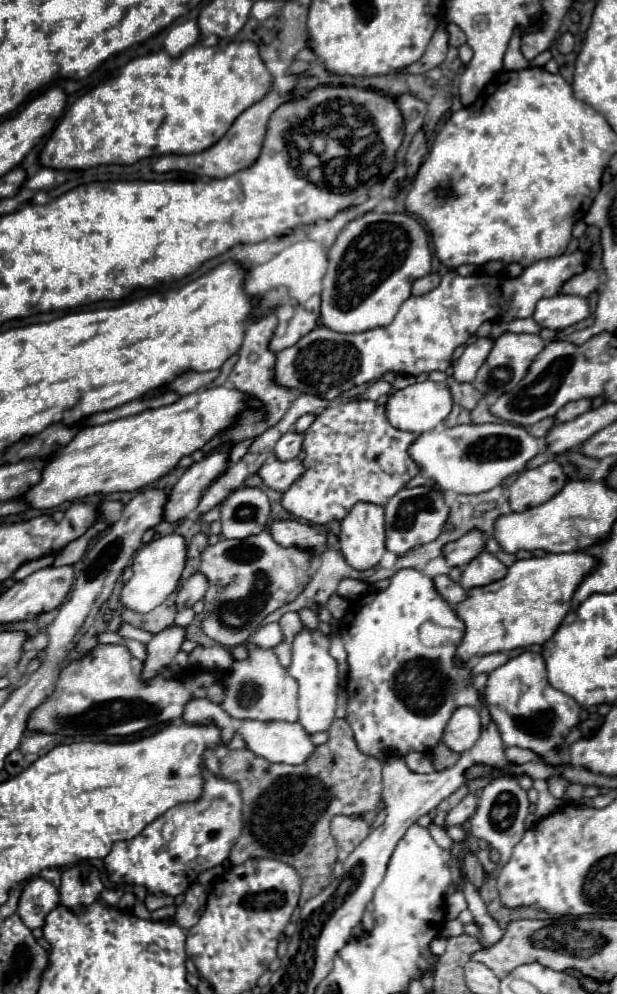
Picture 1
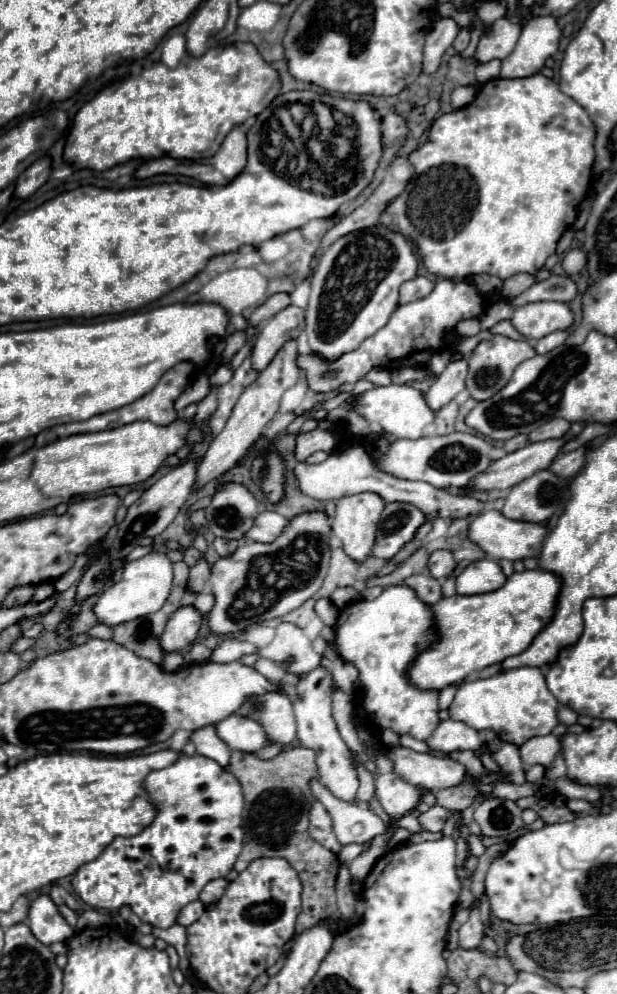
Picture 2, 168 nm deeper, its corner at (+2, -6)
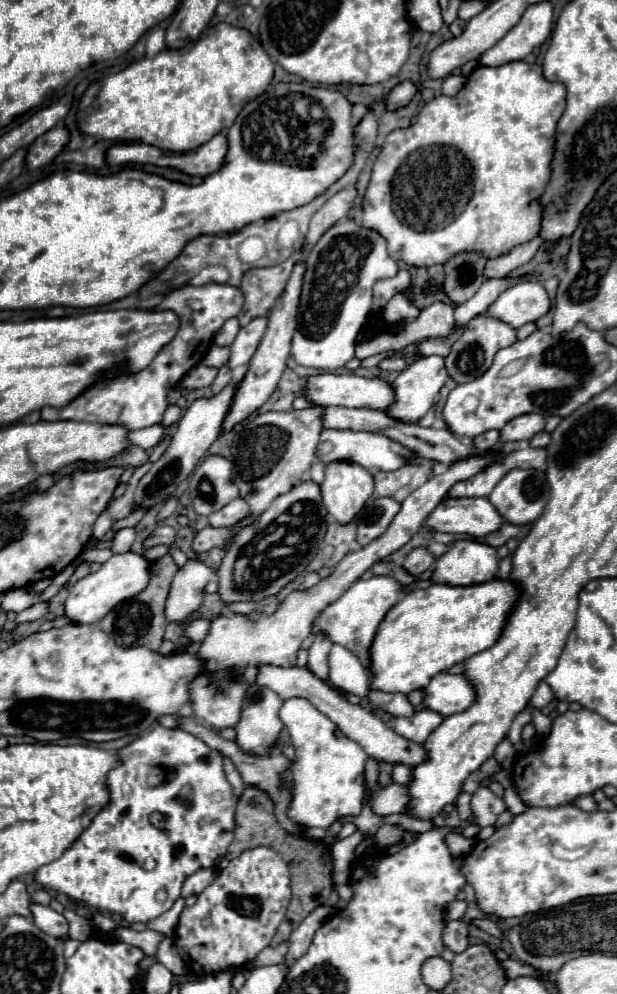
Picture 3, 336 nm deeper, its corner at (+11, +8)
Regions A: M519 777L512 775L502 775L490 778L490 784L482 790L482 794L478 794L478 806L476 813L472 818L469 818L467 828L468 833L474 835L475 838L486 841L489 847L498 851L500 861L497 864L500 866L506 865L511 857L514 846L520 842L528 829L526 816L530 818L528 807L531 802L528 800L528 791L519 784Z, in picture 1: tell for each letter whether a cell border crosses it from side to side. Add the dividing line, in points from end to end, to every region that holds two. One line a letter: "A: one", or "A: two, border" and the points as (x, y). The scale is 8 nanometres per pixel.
A: one

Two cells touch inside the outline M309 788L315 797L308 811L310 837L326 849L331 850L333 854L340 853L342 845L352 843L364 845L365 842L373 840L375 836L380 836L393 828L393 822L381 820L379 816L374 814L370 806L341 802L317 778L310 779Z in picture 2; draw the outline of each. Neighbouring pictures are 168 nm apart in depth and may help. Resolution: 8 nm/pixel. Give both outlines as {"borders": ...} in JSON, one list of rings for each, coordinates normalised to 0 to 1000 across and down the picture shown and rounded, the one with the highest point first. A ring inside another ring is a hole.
{"borders":[[[[514,783],[502,784],[501,793],[535,819],[541,840],[553,851],[571,848],[590,850],[637,833],[637,827],[618,825],[600,811],[553,807]]],[[[509,804],[499,816],[501,839],[507,845],[536,855],[540,859],[551,858],[553,849],[545,844],[540,827],[519,805]]]]}

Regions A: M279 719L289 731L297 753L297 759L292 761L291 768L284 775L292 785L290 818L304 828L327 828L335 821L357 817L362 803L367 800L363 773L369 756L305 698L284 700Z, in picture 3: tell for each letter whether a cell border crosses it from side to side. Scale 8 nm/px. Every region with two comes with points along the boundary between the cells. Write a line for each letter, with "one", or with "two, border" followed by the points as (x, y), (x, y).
A: one

